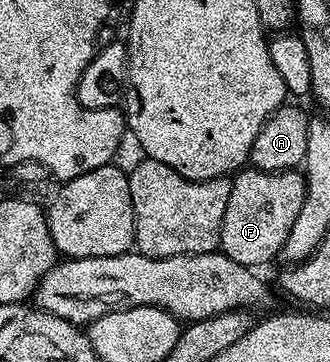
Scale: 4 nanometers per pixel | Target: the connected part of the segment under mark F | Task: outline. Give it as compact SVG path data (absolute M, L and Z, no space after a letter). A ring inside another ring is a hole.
M242 168L232 175L231 178L231 197L227 199L227 212L223 212L223 228L221 229L220 253L226 254L235 264L243 264L250 268L261 268L264 262L269 262L272 258L276 259L283 248L283 240L287 240L291 227L295 224L295 219L299 217L299 208L303 208L305 199L305 176L300 169L296 170L255 170L252 168Z

